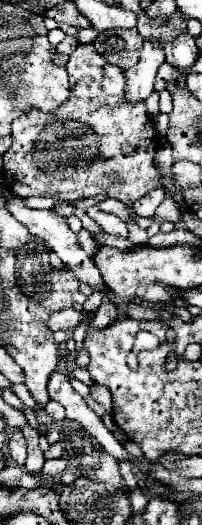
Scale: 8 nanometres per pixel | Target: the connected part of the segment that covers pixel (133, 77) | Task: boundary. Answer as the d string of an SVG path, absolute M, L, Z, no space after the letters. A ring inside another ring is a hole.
M147 39L141 49L139 61L125 71L127 75L127 99L129 101L143 101L147 99L155 89L155 77L159 65L165 61L163 47L159 41Z

